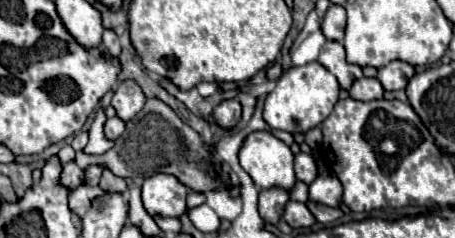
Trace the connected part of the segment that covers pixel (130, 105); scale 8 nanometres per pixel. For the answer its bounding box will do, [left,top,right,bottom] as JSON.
[111,80,145,122]

